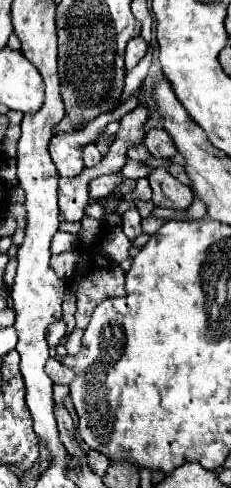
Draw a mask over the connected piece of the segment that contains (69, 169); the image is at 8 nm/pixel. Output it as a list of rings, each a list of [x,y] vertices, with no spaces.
[[[137,93],[131,95],[123,105],[119,105],[111,113],[103,113],[97,119],[93,119],[91,123],[87,123],[85,129],[55,135],[49,143],[49,153],[51,153],[51,159],[55,161],[55,165],[59,169],[59,175],[67,177],[67,179],[77,177],[85,167],[83,165],[83,147],[87,143],[91,143],[93,139],[99,139],[101,133],[105,131],[107,123],[119,121],[123,115],[127,115],[135,107],[137,107]]]

